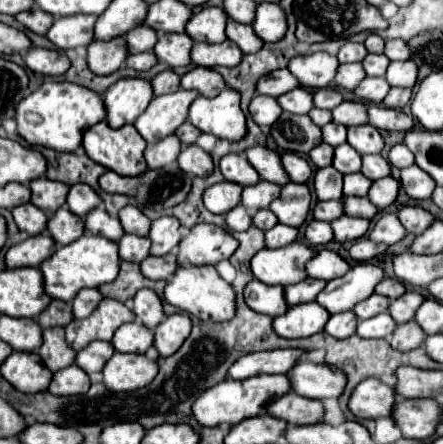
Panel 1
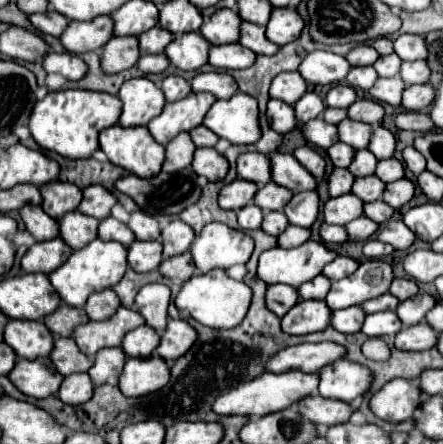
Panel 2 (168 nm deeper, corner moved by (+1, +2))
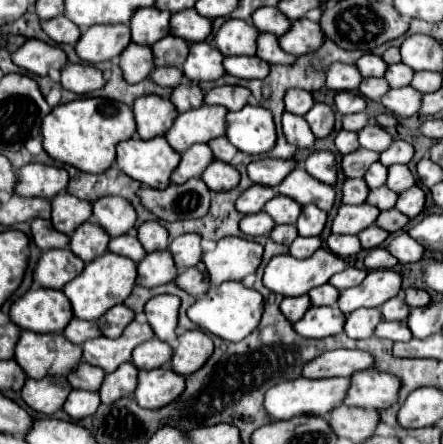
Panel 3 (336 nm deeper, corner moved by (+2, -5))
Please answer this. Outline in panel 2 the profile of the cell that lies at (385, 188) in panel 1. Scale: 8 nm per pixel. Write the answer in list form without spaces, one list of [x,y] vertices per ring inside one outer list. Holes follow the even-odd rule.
[[[402,178],[402,180],[390,182],[390,184],[386,186],[386,192],[384,192],[382,200],[384,200],[386,204],[390,204],[392,208],[400,210],[404,204],[408,204],[408,202],[412,200],[414,190],[416,190],[416,186],[414,186],[408,178]]]

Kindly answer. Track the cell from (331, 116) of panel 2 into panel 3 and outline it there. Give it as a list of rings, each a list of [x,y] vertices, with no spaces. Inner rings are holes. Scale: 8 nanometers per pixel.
[[[355,113],[355,115],[345,115],[341,125],[345,131],[359,131],[369,123],[369,115],[367,113]]]

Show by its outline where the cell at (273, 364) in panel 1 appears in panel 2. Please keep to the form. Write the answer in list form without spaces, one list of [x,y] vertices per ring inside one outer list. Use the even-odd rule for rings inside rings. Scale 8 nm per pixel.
[[[318,342],[318,344],[298,344],[284,348],[268,362],[270,372],[318,372],[324,366],[334,364],[336,360],[346,356],[346,348],[336,342]]]

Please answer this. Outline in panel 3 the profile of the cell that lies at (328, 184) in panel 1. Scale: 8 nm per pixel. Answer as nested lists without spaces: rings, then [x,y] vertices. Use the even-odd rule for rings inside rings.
[[[345,179],[343,183],[343,203],[351,203],[351,205],[359,205],[365,203],[369,193],[369,187],[363,179]]]

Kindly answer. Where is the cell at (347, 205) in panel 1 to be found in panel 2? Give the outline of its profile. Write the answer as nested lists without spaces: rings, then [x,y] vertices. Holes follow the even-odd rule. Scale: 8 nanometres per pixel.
[[[376,200],[376,202],[364,204],[364,214],[366,214],[370,220],[378,222],[378,224],[388,222],[388,220],[394,216],[394,212],[396,212],[396,210],[394,210],[392,206],[388,206],[384,200]]]

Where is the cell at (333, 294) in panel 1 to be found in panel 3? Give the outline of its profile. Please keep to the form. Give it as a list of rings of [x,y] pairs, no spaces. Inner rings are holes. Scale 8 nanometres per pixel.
[[[391,269],[369,271],[363,283],[343,289],[337,299],[337,307],[349,315],[359,307],[381,307],[385,301],[401,291],[401,275]]]

